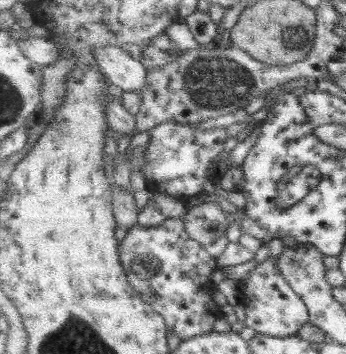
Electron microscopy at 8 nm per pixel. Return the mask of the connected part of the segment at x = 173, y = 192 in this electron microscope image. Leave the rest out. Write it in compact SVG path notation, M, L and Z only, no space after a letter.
M176 121L159 124L148 132L150 140L144 147L144 158L147 162L140 169L151 193L164 193L181 200L189 200L204 190L208 179L219 181L221 176L212 175L210 168L216 158L224 152L224 142L228 140L228 132L224 128L204 129L201 124L196 127Z

